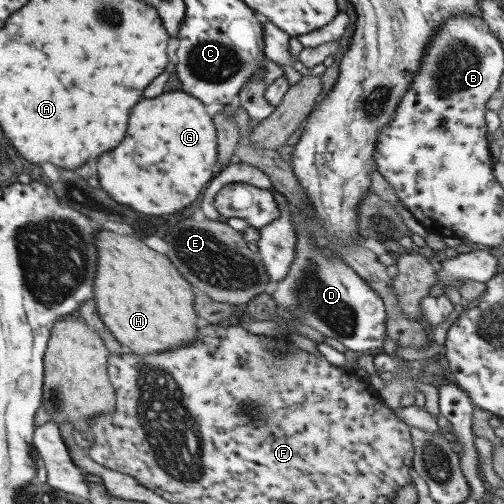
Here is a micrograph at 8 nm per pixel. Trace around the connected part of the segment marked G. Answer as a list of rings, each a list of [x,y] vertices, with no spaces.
[[[168,92],[158,98],[142,100],[136,108],[132,108],[124,142],[120,142],[116,150],[102,154],[98,160],[98,178],[102,190],[106,190],[112,200],[130,206],[136,212],[160,216],[176,212],[196,200],[202,186],[208,184],[214,174],[216,154],[216,128],[206,106],[184,92]]]

